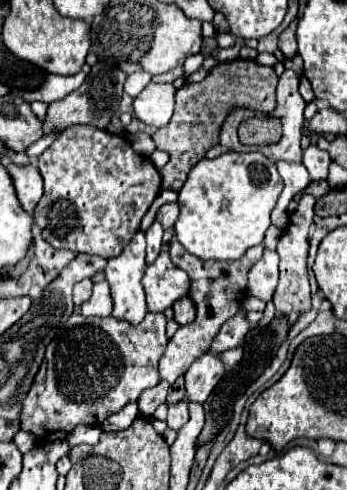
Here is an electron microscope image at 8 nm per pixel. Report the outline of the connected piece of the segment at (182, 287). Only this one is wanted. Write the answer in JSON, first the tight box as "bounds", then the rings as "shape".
{"bounds":[143,246,189,312],"shape":[[[163,246],[159,258],[155,260],[155,264],[147,266],[143,276],[149,312],[167,310],[173,306],[175,300],[187,296],[189,292],[189,278],[167,258],[167,248],[169,246]]]}

